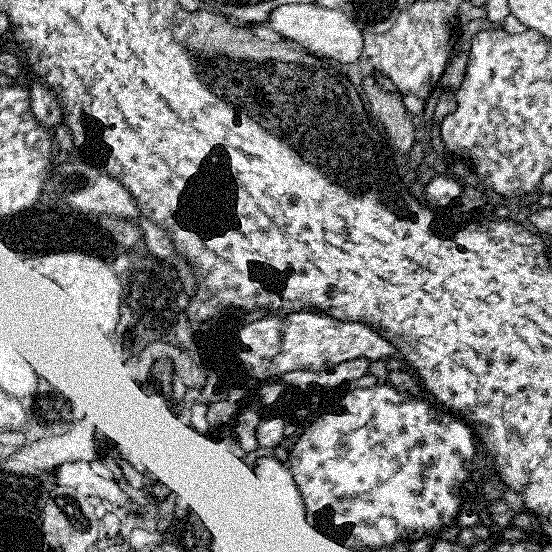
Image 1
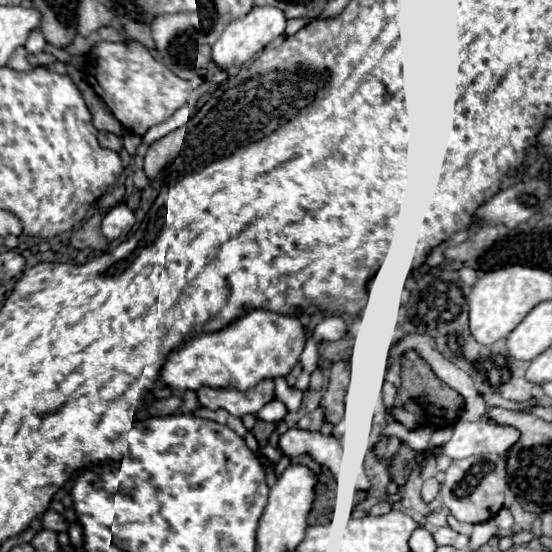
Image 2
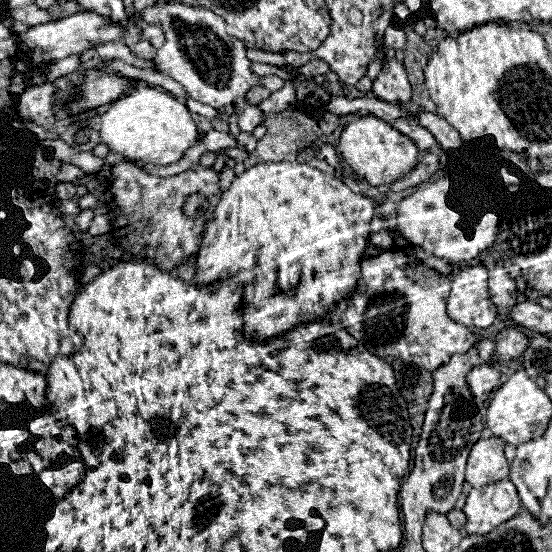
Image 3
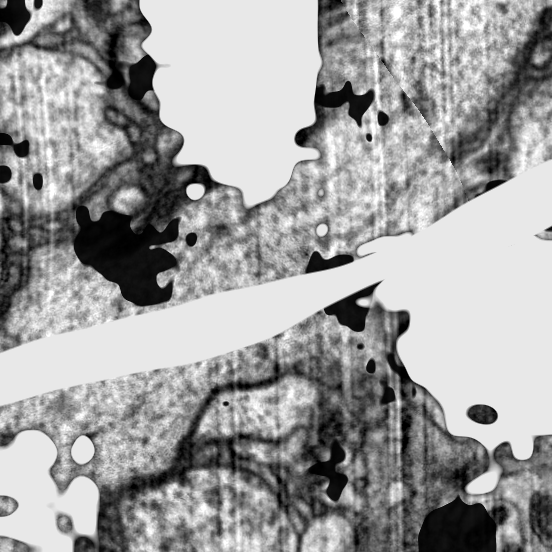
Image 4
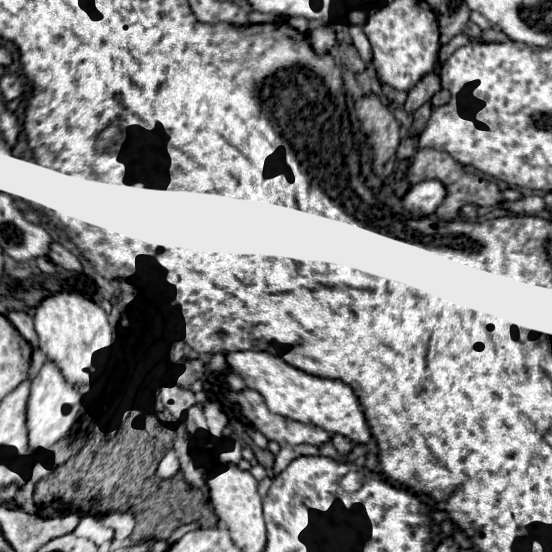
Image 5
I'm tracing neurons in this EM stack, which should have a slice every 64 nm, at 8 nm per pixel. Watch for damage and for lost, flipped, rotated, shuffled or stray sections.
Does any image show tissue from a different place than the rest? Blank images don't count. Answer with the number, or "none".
3

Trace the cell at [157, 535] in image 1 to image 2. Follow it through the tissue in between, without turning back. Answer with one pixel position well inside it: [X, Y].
[294, 442]

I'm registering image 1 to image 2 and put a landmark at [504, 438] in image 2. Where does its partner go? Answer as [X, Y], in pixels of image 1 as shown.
[44, 474]

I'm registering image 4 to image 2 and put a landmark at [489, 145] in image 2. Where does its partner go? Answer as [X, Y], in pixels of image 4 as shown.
[443, 116]

